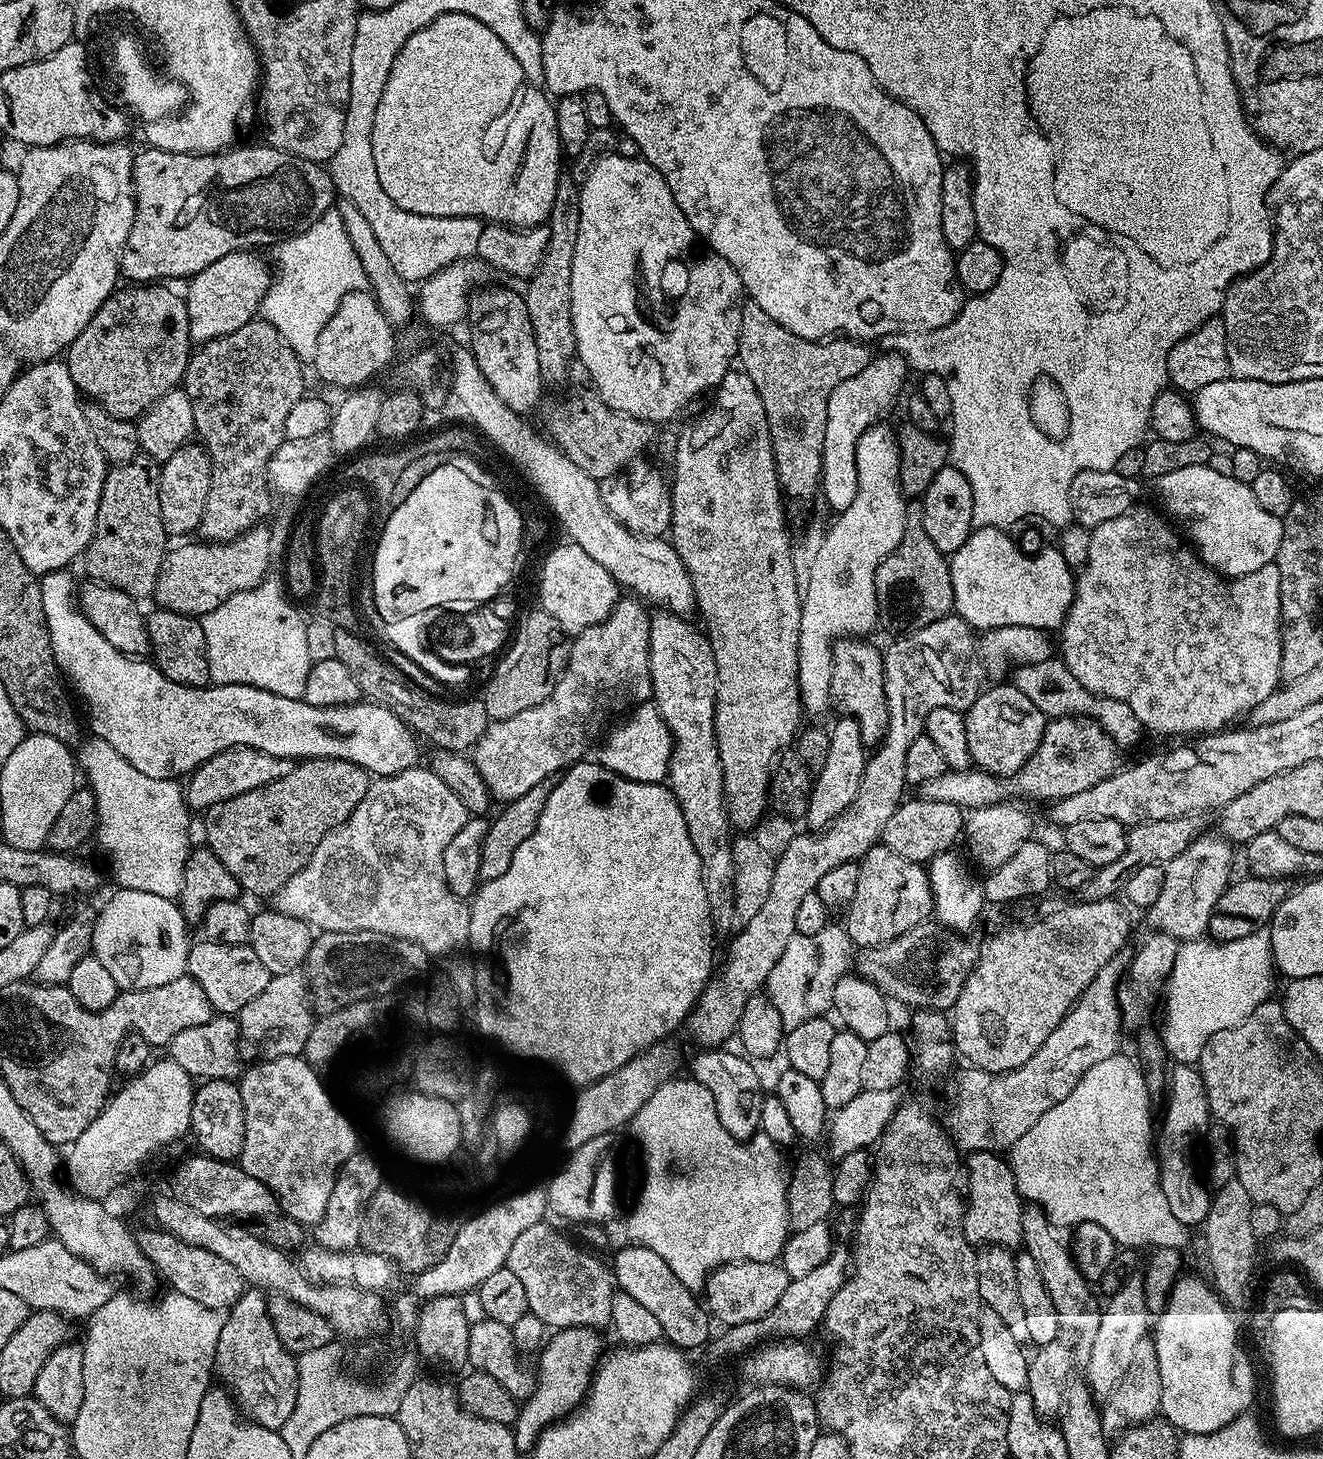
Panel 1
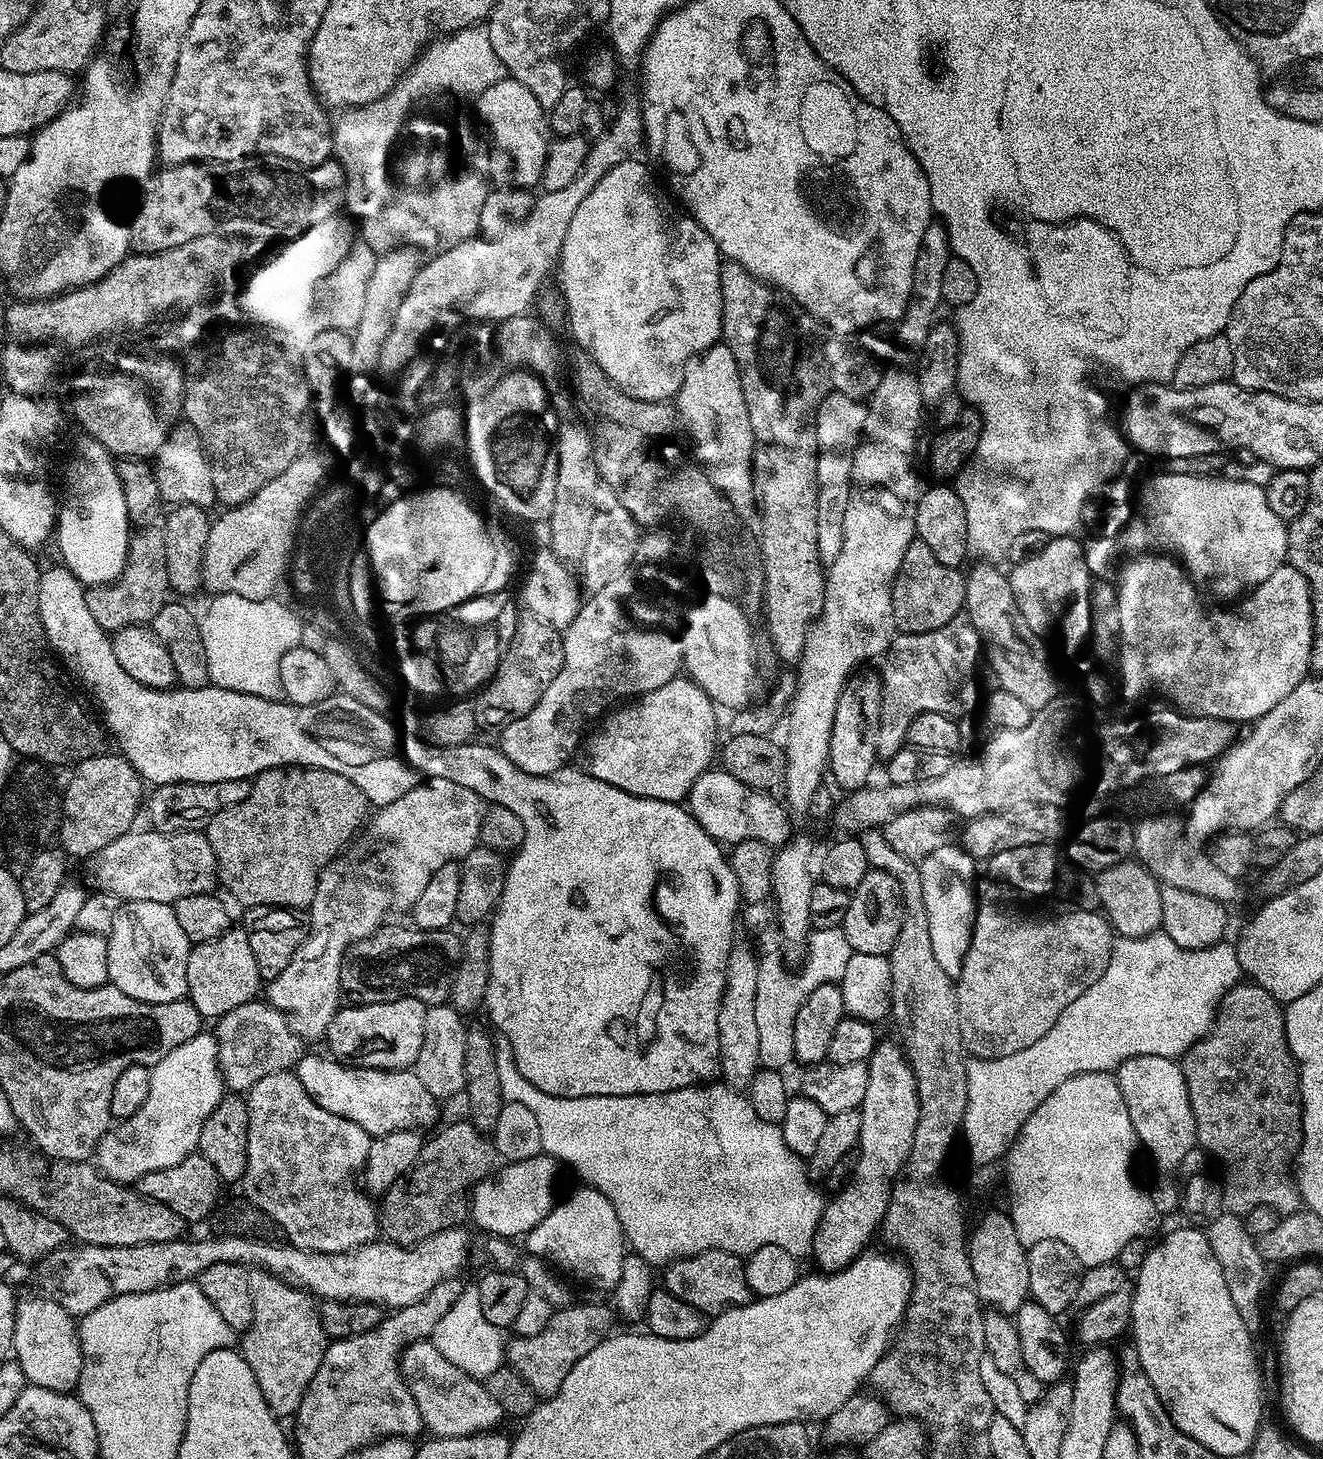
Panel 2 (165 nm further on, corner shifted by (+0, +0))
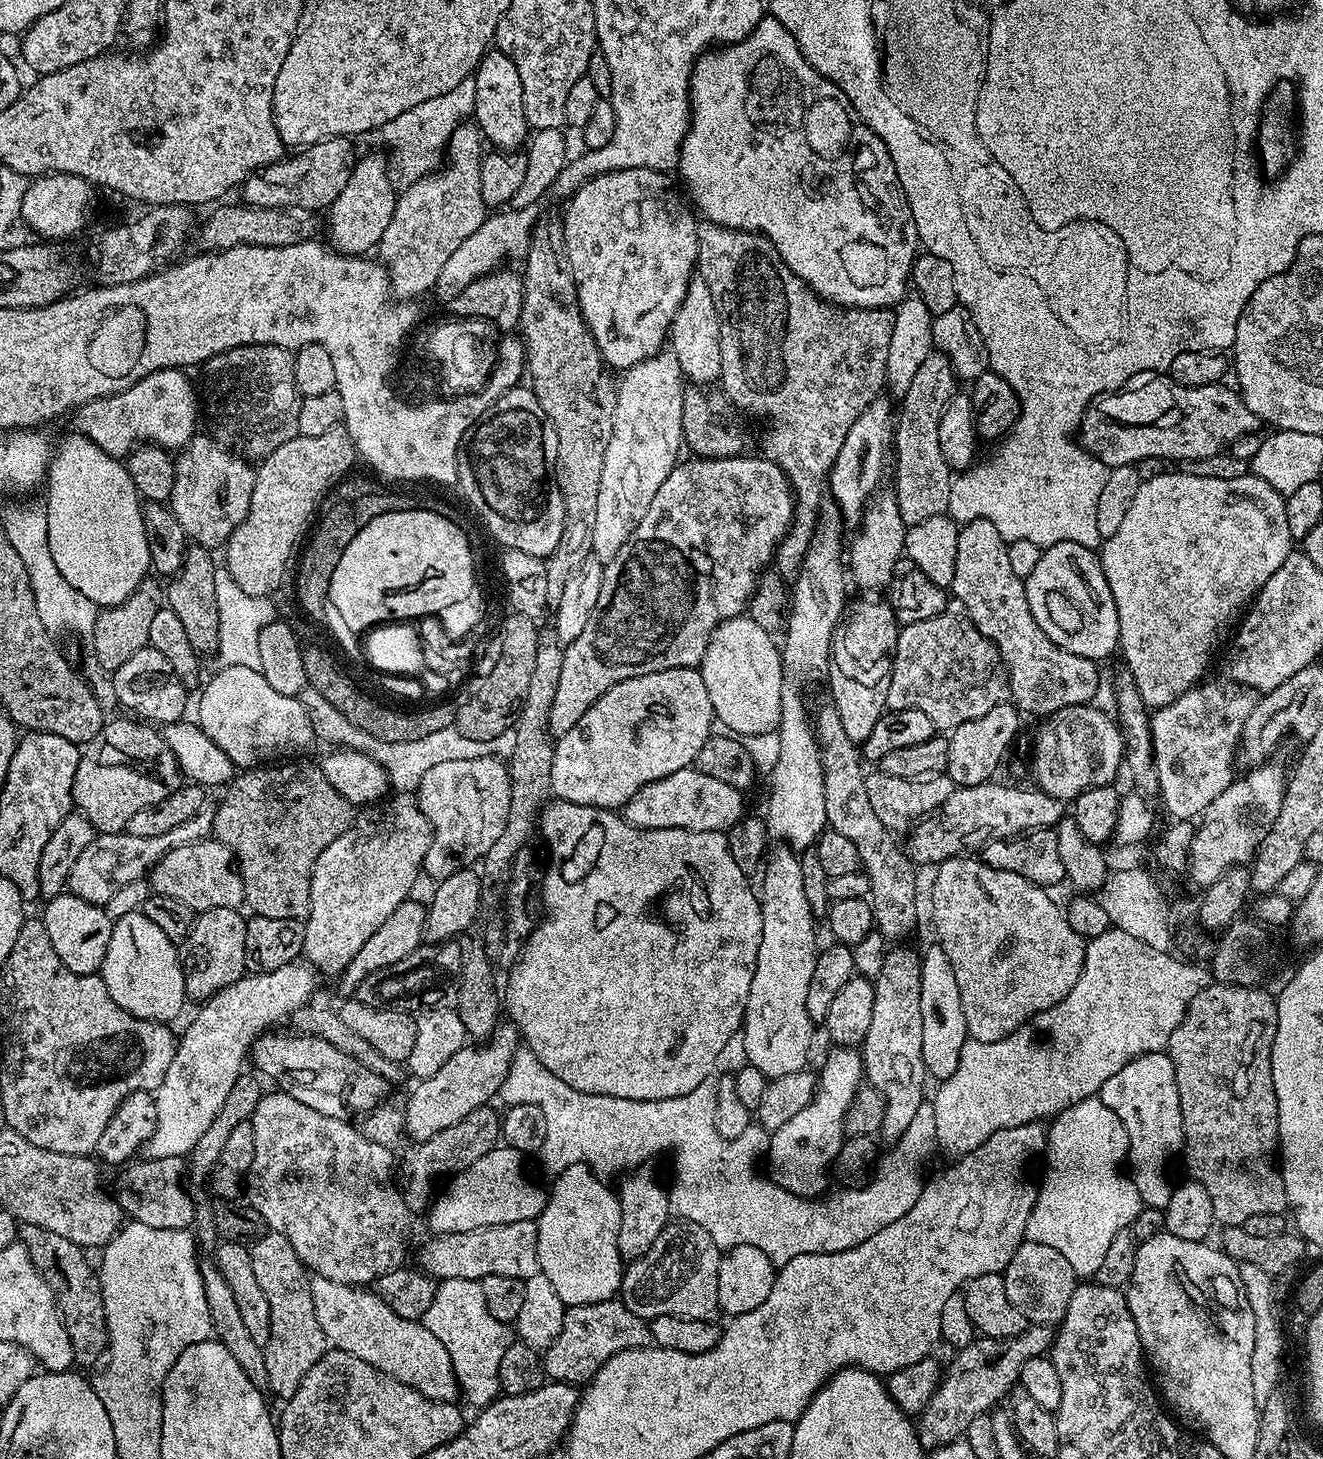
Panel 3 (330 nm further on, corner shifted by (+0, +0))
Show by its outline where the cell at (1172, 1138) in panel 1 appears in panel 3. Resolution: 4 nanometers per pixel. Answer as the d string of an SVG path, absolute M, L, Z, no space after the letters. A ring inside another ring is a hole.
M1167 1051L1147 1052L1135 1056L1110 1082L1100 1088L1098 1098L1110 1110L1118 1114L1128 1135L1132 1172L1130 1179L1135 1184L1140 1203L1145 1208L1168 1207L1174 1180L1168 1177L1168 1163L1172 1155L1184 1147L1182 1106L1178 1102L1178 1082L1174 1078L1174 1066Z

